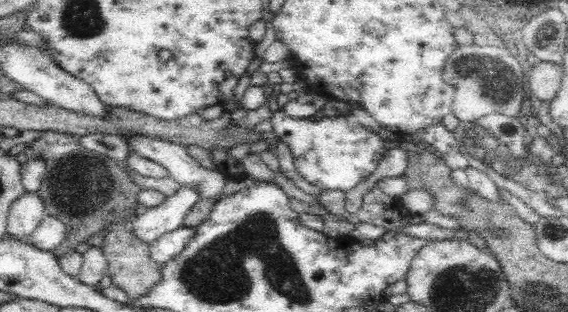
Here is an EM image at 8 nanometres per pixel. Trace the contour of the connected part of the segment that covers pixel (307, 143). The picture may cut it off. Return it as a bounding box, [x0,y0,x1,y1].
[271,107,387,191]

